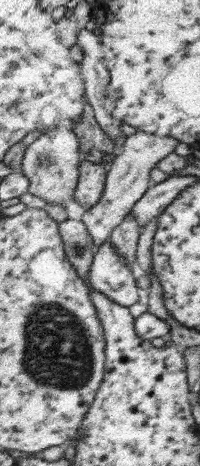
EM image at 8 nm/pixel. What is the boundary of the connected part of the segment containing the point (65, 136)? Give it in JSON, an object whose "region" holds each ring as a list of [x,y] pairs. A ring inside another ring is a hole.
{"region":[[[67,125],[55,127],[41,133],[23,152],[20,173],[29,180],[27,195],[41,197],[49,204],[60,204],[65,208],[67,200],[73,200],[73,189],[78,180],[78,166],[81,152],[77,137]]]}

